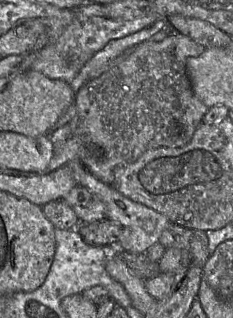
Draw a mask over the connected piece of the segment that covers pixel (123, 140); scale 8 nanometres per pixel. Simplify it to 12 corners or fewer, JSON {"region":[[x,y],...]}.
{"region":[[172,32],[74,98],[78,161],[112,185],[145,151],[187,145],[208,107]]}

